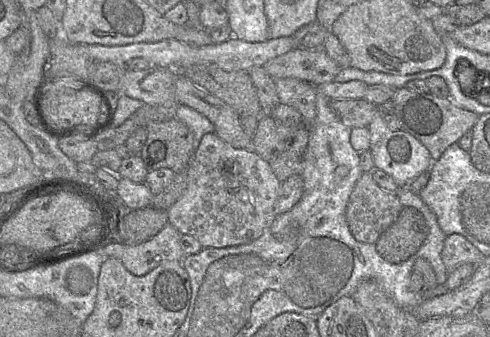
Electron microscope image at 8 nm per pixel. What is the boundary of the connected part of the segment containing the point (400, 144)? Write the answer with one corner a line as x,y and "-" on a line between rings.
378,106
377,114
367,127
375,168
390,175
399,186
409,186
413,179
429,169
433,159
429,150
417,138
402,130
390,130
383,119
385,115

